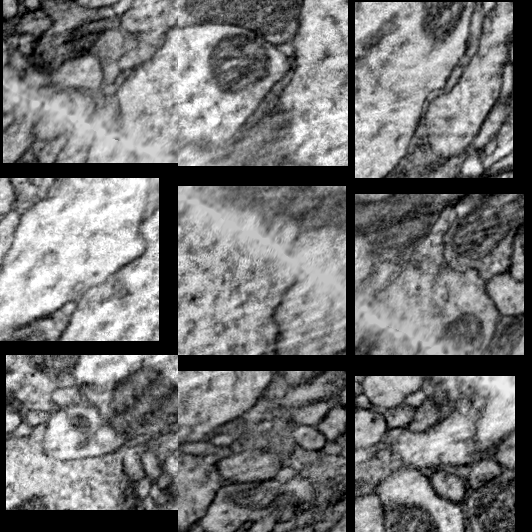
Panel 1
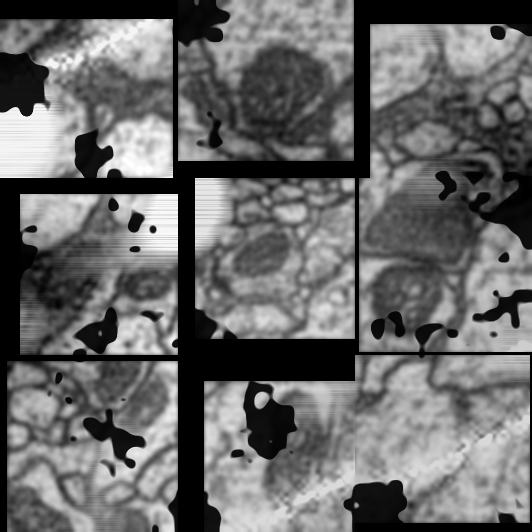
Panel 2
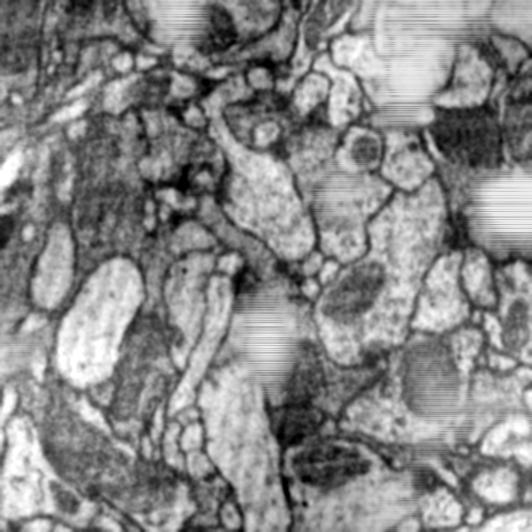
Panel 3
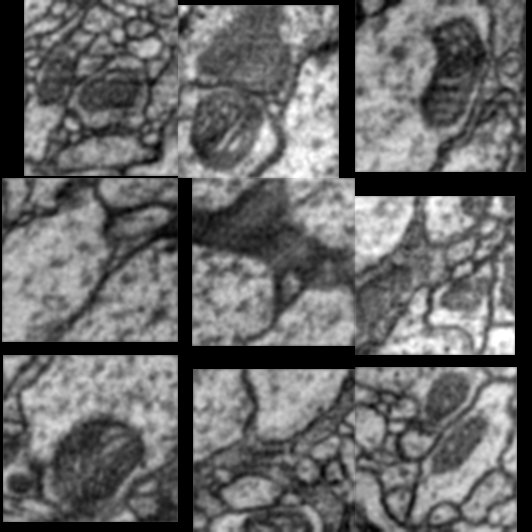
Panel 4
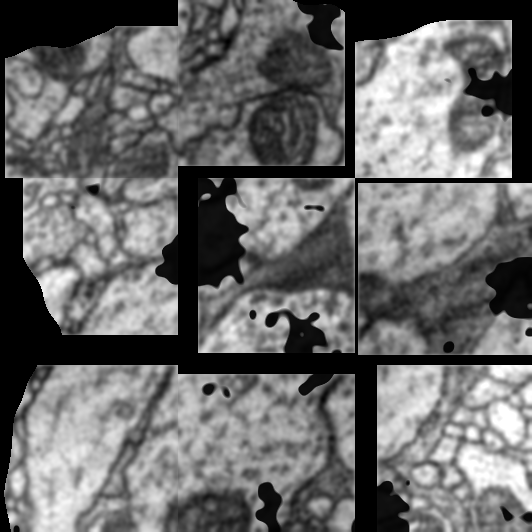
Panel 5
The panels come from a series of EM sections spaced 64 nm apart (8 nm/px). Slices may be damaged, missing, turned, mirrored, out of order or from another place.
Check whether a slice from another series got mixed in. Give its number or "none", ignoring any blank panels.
3

